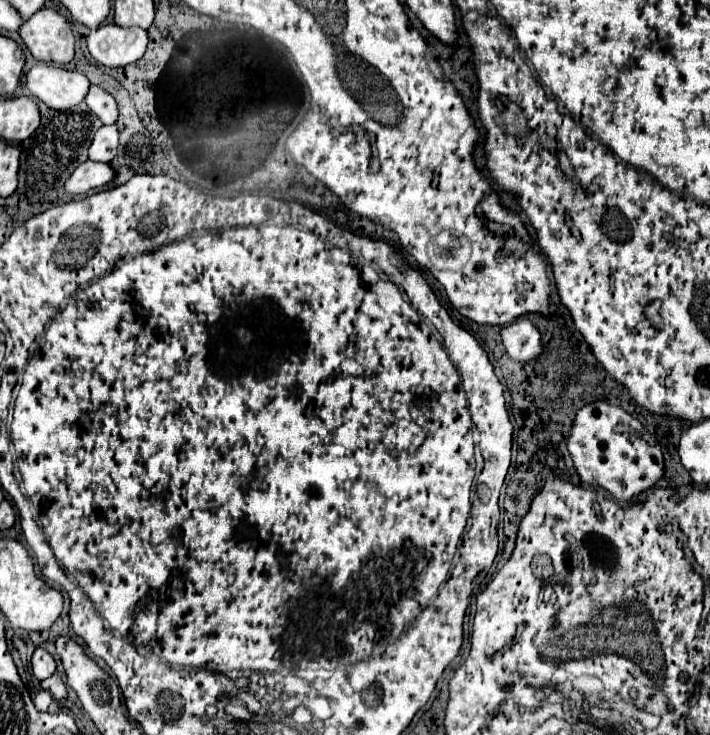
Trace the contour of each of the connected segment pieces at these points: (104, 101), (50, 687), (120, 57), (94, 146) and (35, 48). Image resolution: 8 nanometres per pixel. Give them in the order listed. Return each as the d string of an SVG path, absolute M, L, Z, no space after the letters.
M91 86L87 96L85 96L85 102L97 114L97 118L103 124L115 124L117 122L117 104L115 104L115 98L109 92L105 92L103 88Z
M55 672L53 676L49 676L47 680L43 680L43 682L41 682L41 686L43 686L43 690L51 692L51 694L55 696L55 700L63 700L63 698L67 696L65 684L63 684L63 680L61 680L61 676L59 676L57 672Z
M103 24L87 36L87 50L91 56L109 68L137 62L147 48L147 32L143 28L121 28L117 24Z
M101 126L89 146L89 160L97 162L111 162L117 154L119 134L115 126Z
M41 8L19 28L19 36L39 62L67 64L75 54L75 38L69 22L55 10Z

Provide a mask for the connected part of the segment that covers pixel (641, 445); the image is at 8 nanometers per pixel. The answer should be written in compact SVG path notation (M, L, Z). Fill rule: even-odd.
M595 400L575 414L567 450L585 484L601 488L625 504L631 504L663 478L663 452L655 436L651 436L645 426L623 408L607 402Z

